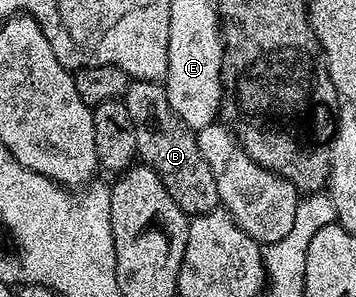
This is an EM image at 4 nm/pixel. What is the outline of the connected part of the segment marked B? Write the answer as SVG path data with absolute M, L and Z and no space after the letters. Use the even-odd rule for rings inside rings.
M141 79L129 82L122 101L126 109L130 109L130 121L134 121L136 126L137 156L142 160L143 166L158 173L162 185L166 185L170 197L174 197L185 215L195 217L217 210L220 194L214 173L210 173L210 165L206 165L198 149L196 132L180 120L174 109L170 109L170 101L163 86Z

